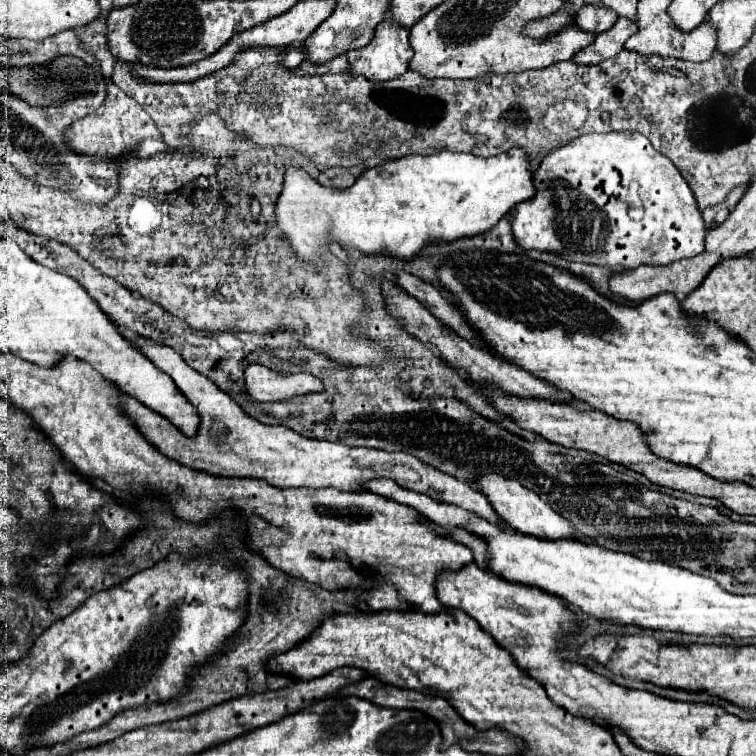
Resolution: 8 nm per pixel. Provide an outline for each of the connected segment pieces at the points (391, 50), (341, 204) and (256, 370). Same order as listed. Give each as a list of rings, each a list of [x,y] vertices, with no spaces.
[[[382,21],[376,29],[370,45],[352,49],[346,53],[352,73],[364,75],[366,79],[380,83],[396,79],[408,71],[412,59],[412,47],[408,43],[408,29],[394,25],[394,21]]]
[[[518,147],[494,157],[478,157],[452,151],[440,151],[426,157],[408,155],[366,169],[356,179],[356,183],[344,191],[320,185],[302,169],[288,169],[284,191],[276,203],[276,225],[280,233],[292,243],[298,257],[310,263],[316,261],[320,247],[328,245],[328,241],[336,241],[344,249],[356,249],[360,253],[384,251],[396,259],[414,259],[426,243],[452,241],[490,231],[514,205],[532,199],[534,193],[536,189],[532,183],[528,155]]]
[[[258,363],[248,365],[246,369],[246,387],[252,399],[256,401],[282,401],[296,395],[306,395],[322,389],[322,381],[308,375],[280,375]]]

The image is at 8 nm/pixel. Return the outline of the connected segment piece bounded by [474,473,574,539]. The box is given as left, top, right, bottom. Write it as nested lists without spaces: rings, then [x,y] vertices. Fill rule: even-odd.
[[[484,473],[482,477],[478,477],[478,481],[474,481],[474,485],[476,485],[476,489],[482,489],[482,493],[486,493],[486,499],[490,501],[490,505],[494,505],[494,511],[508,527],[534,535],[534,537],[540,537],[540,539],[562,539],[562,537],[572,539],[574,537],[572,523],[562,519],[532,489],[522,487],[520,481],[512,481],[498,473]]]

